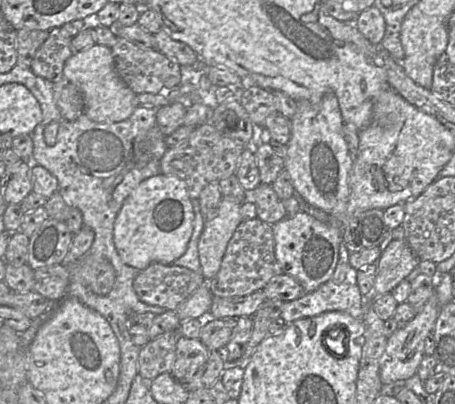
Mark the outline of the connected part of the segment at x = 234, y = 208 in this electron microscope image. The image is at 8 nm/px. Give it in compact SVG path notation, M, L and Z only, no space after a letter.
M223 196L216 211L206 217L198 243L199 261L206 281L218 273L228 243L243 221L240 208L240 203Z

